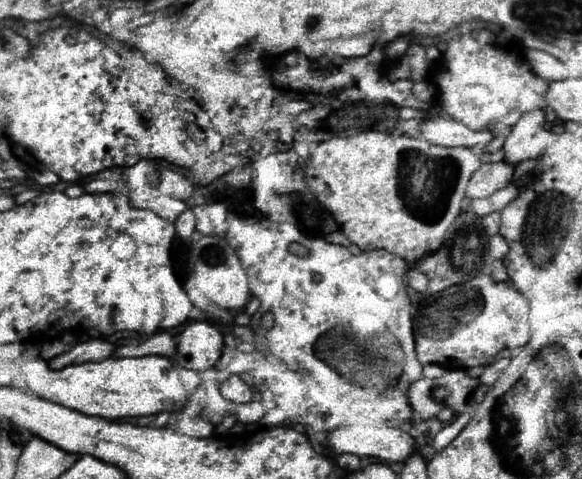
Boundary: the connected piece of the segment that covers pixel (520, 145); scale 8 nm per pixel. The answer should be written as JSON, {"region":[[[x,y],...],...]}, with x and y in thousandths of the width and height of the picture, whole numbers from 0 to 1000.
{"region":[[[918,228],[893,244],[893,253],[880,265],[880,273],[869,286],[866,299],[866,336],[876,344],[887,344],[904,332],[921,332],[931,324],[952,294],[955,278],[938,269],[938,244],[935,232]]]}

